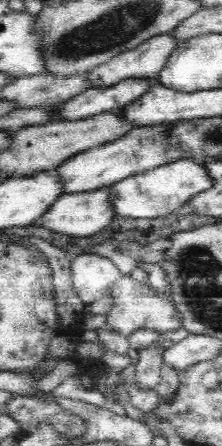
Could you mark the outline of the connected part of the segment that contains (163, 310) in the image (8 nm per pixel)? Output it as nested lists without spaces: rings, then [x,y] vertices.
[[[128,275],[117,279],[109,290],[111,304],[105,310],[105,332],[129,339],[138,330],[156,330],[160,334],[180,328],[179,317],[169,299],[161,297],[151,286],[131,280]]]

